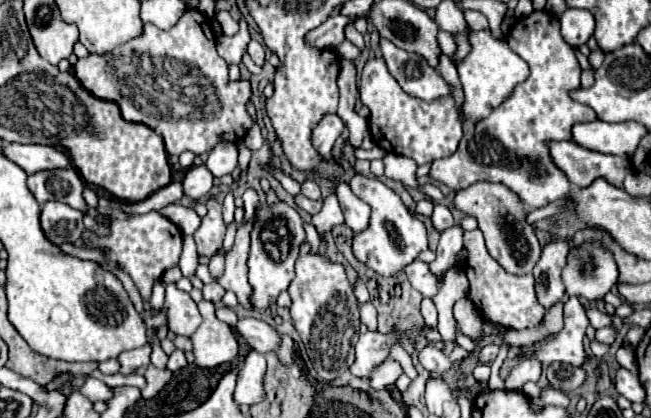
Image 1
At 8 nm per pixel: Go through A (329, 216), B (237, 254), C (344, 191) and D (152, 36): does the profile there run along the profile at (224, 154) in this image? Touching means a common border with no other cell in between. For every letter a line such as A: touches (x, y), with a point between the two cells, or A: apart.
A: apart
B: apart
C: apart
D: touches (220, 142)

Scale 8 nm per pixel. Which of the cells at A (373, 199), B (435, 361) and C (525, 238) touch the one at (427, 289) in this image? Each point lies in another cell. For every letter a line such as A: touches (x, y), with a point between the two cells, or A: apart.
A: touches (410, 263)
B: apart
C: apart

